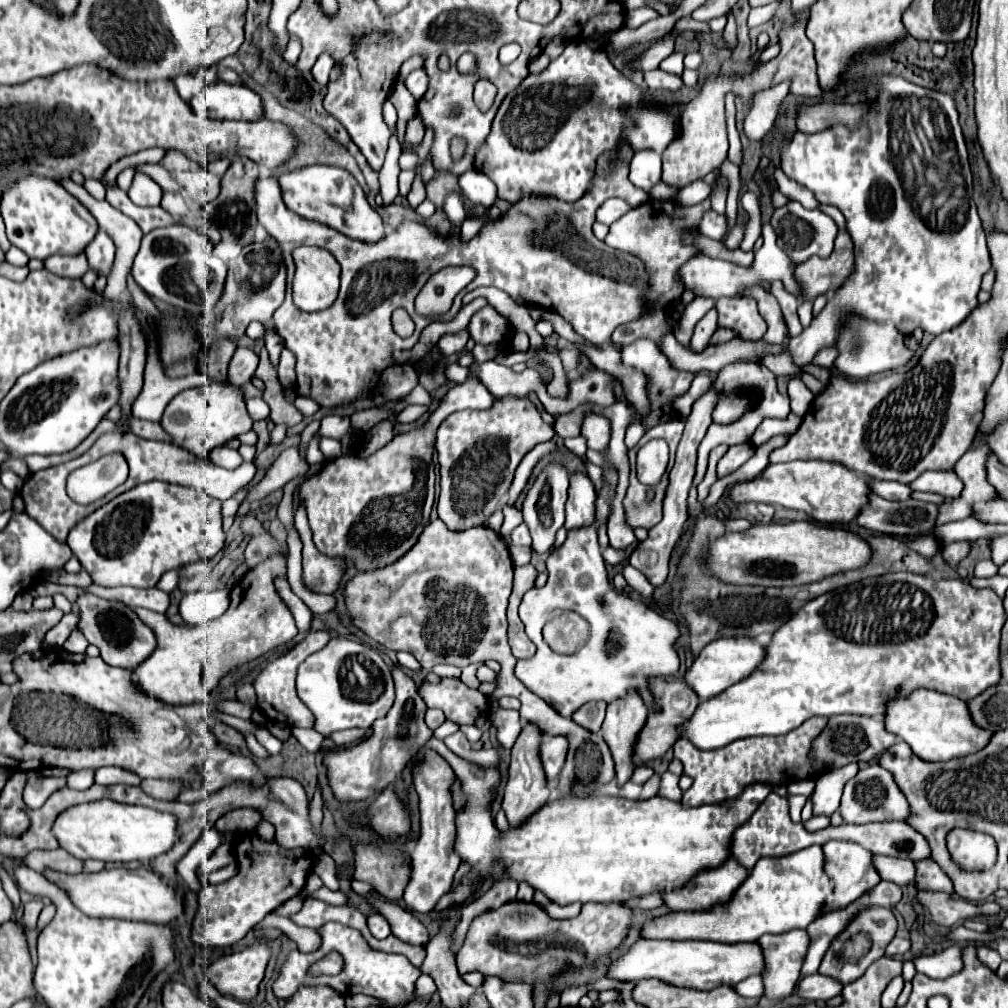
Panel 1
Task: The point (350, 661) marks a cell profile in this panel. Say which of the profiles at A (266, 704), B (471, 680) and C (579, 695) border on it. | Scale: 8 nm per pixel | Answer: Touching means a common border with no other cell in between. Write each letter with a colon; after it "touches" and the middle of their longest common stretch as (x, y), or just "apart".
A: touches (296, 686)
B: apart
C: apart

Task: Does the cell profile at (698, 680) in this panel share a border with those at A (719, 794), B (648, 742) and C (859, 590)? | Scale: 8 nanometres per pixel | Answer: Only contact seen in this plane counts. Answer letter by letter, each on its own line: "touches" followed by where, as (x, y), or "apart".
A: apart
B: touches (691, 689)
C: touches (741, 679)

